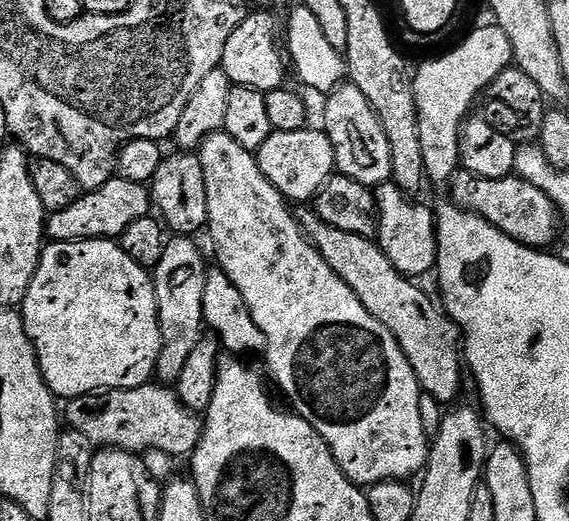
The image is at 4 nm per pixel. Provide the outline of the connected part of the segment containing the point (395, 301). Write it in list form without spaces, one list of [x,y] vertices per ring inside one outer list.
[[[307,206],[298,209],[297,219],[304,236],[312,246],[329,262],[329,266],[361,298],[361,306],[397,338],[397,346],[409,358],[409,366],[413,366],[413,374],[417,374],[417,382],[424,393],[432,395],[442,406],[456,403],[459,391],[465,380],[465,364],[461,359],[461,333],[451,323],[450,316],[441,310],[418,288],[414,279],[403,276],[393,270],[393,262],[385,258],[374,239],[366,240],[357,234],[348,234],[346,230],[337,230],[337,226],[329,226],[329,222],[321,222],[321,218]]]

